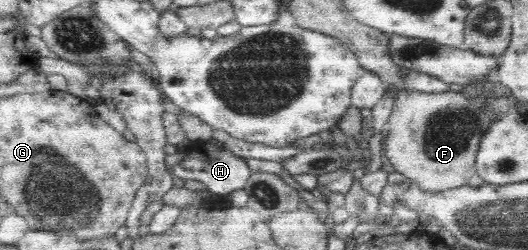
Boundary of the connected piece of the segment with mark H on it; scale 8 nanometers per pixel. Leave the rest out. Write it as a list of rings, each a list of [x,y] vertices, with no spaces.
[[[197,142],[192,144],[185,152],[186,157],[173,165],[172,177],[177,176],[179,179],[200,181],[211,195],[216,195],[217,197],[244,189],[252,173],[244,158],[236,156],[225,147],[219,148],[219,146],[215,146],[211,142]]]

